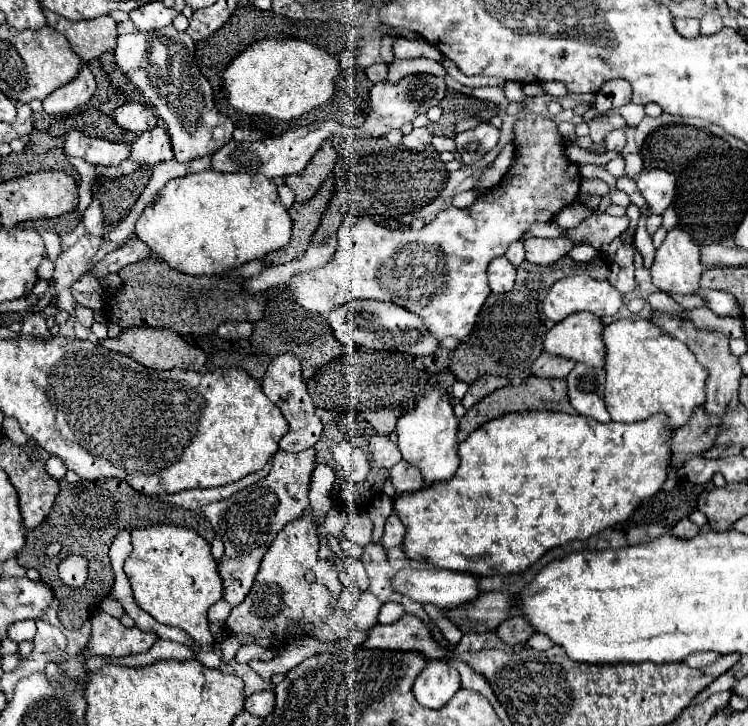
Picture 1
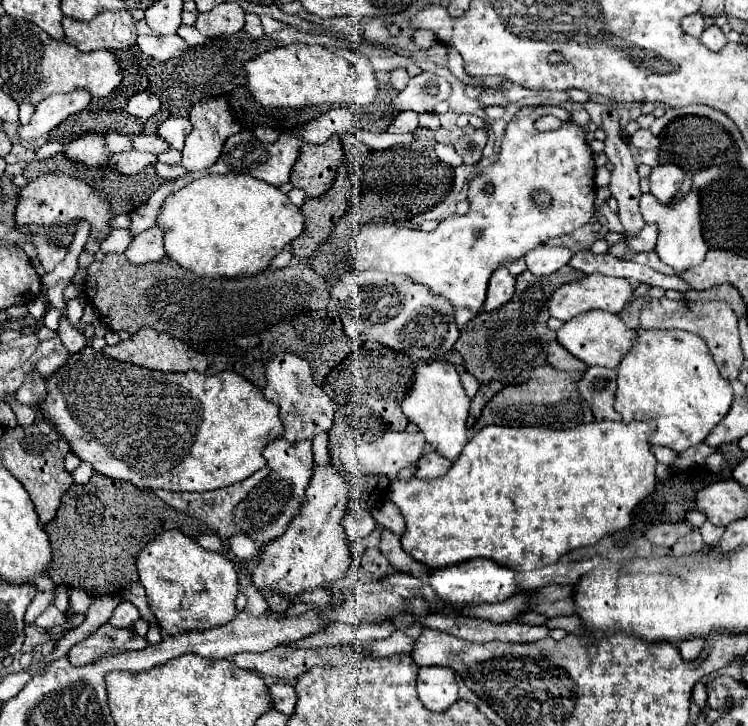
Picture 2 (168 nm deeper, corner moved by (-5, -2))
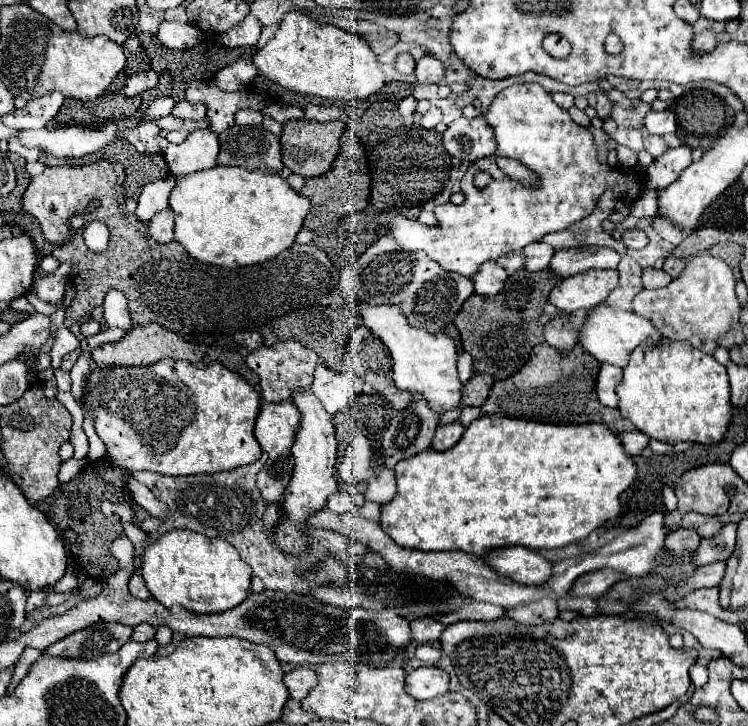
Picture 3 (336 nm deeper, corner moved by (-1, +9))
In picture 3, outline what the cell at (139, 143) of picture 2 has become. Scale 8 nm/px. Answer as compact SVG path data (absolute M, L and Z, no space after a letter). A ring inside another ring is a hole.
M164 116L156 122L160 126L160 132L162 134L168 134L172 130L196 130L196 128L208 128L208 120L198 120L198 122L192 122L192 120L180 120L180 118L174 118L174 116Z

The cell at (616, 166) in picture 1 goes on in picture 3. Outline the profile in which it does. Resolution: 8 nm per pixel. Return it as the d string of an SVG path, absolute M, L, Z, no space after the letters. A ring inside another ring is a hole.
M678 146L666 150L662 156L658 156L648 168L646 168L646 188L652 190L664 190L670 186L680 172L690 166L690 148L688 146Z

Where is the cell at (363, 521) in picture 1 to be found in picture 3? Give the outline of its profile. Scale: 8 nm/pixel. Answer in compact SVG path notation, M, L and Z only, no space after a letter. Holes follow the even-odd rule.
M338 492L334 496L330 496L328 500L328 510L336 512L336 514L348 514L358 510L364 504L364 496L360 492Z

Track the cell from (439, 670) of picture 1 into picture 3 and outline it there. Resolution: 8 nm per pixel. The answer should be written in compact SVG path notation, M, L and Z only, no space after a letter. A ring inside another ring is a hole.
M426 664L406 676L406 692L418 700L430 700L450 692L450 676L436 664Z

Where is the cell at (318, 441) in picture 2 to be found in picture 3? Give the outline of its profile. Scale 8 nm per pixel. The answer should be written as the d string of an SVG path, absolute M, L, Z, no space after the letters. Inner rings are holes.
M318 366L314 372L312 392L322 402L324 410L334 416L338 414L356 394L362 390L362 380L348 378L344 374L332 372L326 366Z

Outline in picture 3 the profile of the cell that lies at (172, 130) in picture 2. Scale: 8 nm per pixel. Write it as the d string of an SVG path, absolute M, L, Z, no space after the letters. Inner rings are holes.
M182 100L174 106L172 116L182 118L182 120L202 120L206 116L206 106L204 104L192 104L188 100Z

